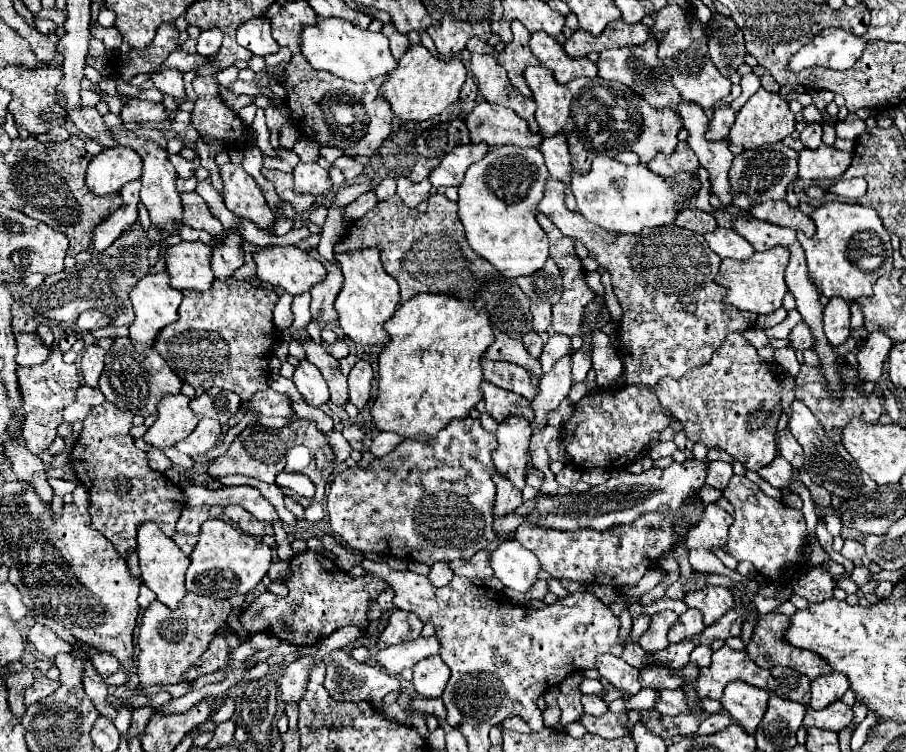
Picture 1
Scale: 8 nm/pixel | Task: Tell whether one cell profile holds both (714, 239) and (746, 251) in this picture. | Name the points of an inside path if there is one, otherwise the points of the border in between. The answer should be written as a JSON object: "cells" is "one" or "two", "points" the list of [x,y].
{"cells":"one","points":[[730,249]]}

